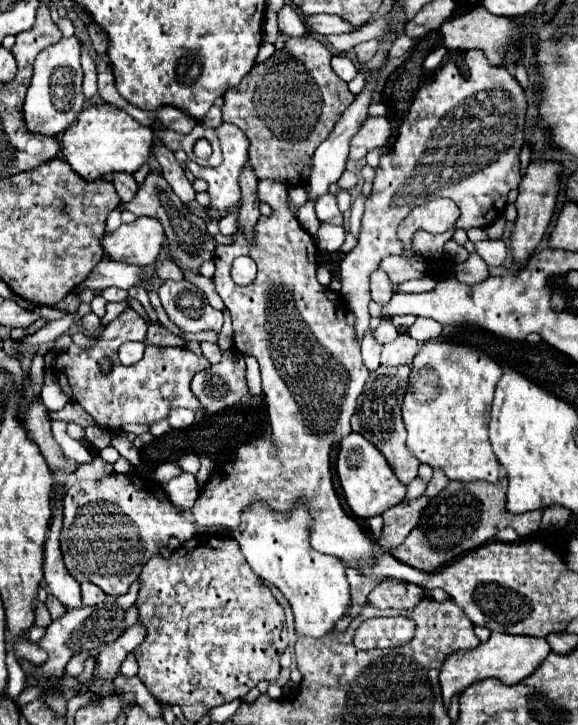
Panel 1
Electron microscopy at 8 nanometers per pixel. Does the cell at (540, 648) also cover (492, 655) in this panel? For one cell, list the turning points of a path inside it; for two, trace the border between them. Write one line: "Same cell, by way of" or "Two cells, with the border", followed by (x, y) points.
Same cell, by way of (516, 655)

